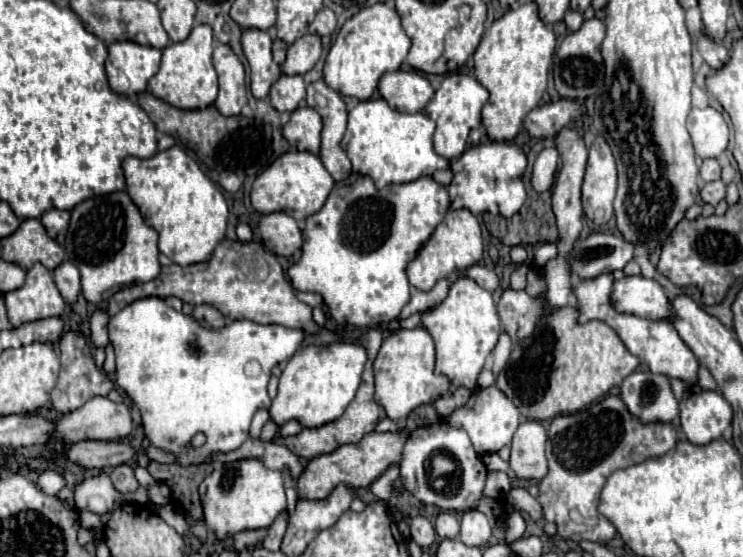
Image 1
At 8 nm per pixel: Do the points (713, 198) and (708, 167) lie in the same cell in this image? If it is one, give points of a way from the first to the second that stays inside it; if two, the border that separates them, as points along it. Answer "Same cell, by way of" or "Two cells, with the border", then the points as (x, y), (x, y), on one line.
Two cells, with the border (702, 184), (708, 182), (715, 182), (716, 180), (721, 179)

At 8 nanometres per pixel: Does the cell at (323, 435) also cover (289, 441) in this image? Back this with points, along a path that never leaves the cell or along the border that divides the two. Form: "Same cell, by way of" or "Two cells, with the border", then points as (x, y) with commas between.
Same cell, by way of (306, 439)

